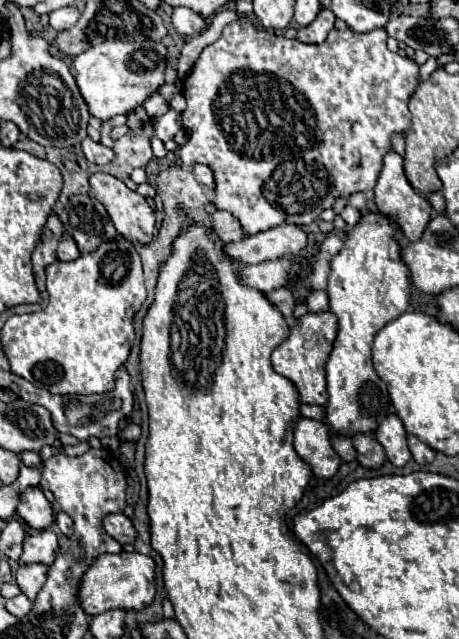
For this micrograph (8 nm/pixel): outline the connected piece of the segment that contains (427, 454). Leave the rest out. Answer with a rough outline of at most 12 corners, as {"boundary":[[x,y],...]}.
{"boundary":[[409,436],[411,456],[417,464],[433,462],[435,450]]}

